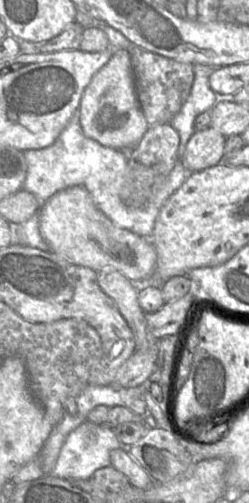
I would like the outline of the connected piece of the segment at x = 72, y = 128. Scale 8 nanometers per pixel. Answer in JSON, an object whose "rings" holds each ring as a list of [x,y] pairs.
{"rings":[[[79,108],[53,144],[43,149],[30,149],[22,152],[27,163],[23,189],[34,194],[41,203],[61,190],[83,186],[91,195],[97,208],[115,225],[145,238],[151,238],[161,207],[184,183],[188,174],[178,159],[161,185],[154,186],[154,191],[144,206],[127,207],[120,198],[120,191],[127,176],[129,150],[106,147],[86,137],[79,123]]]}

